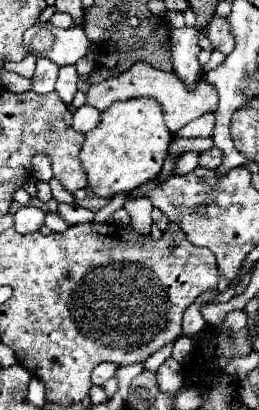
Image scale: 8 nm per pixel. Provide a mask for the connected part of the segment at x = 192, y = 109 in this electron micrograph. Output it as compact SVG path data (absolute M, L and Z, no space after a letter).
M142 61L132 65L128 71L120 73L116 77L110 77L110 79L106 79L102 83L92 85L88 89L88 93L86 93L86 97L88 97L88 105L96 107L98 111L104 111L114 101L126 101L126 99L136 99L136 97L150 97L150 99L160 103L160 107L164 111L164 123L166 123L168 131L172 131L172 133L182 129L186 123L198 119L200 115L216 111L216 107L218 107L218 91L210 83L200 81L194 91L188 91L182 85L182 81L178 81L176 73L158 71L152 65L142 63Z

